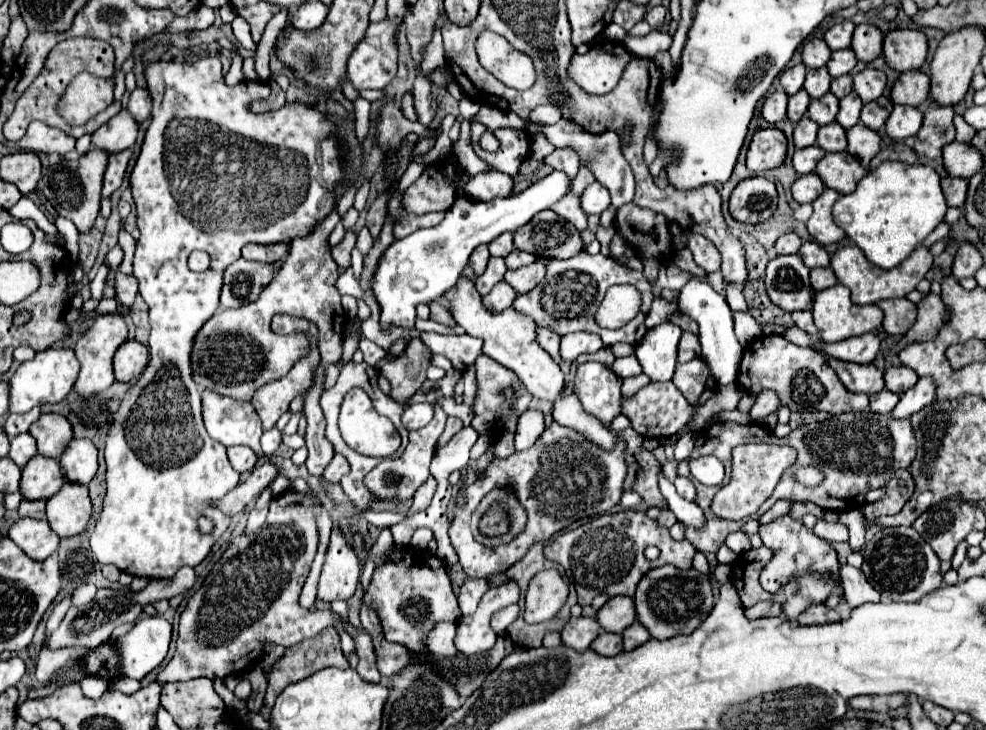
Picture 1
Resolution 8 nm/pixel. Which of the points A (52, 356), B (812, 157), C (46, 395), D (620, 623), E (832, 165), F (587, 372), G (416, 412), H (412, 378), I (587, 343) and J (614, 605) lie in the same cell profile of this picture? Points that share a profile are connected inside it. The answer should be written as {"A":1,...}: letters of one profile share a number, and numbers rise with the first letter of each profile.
{"A":1,"B":2,"C":1,"D":3,"E":4,"F":5,"G":6,"H":7,"I":8,"J":3}

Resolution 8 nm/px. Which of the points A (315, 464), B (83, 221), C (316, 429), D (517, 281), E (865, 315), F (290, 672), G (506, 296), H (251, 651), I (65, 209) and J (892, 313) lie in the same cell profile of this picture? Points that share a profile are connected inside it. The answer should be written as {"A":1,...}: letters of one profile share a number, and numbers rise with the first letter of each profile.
{"A":1,"B":2,"C":1,"D":3,"E":4,"F":5,"G":6,"H":7,"I":2,"J":8}

